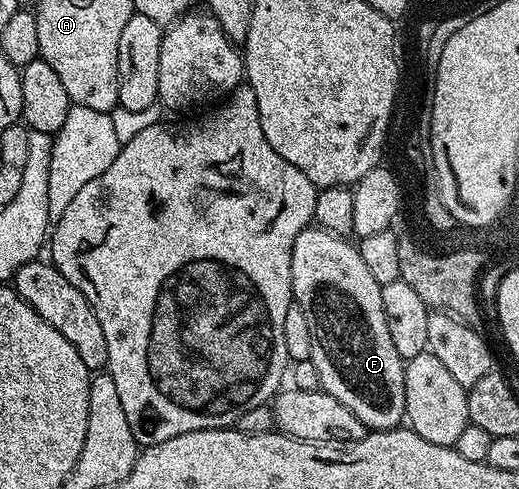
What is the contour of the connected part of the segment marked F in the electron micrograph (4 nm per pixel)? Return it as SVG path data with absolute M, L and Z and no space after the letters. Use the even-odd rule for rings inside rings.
M307 228L296 236L296 244L292 244L293 301L304 308L304 316L308 316L308 328L312 331L310 361L316 364L319 387L327 394L336 396L336 400L340 400L340 404L356 416L356 420L365 424L367 431L393 430L403 425L406 416L406 362L400 352L396 352L396 344L392 344L392 336L388 332L382 285L365 266L357 245L350 241L349 237L321 228Z

